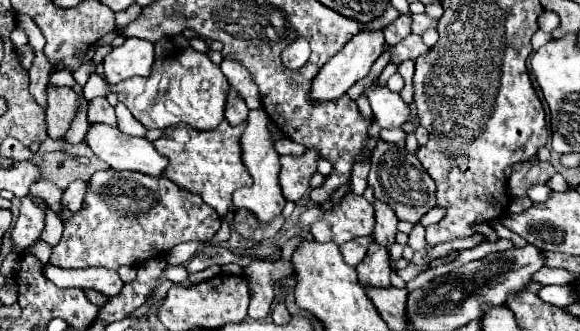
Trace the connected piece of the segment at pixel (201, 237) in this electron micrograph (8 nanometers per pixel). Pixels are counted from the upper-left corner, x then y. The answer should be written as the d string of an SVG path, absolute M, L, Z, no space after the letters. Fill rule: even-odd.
M105 169L91 175L81 211L65 221L61 241L53 247L49 263L57 267L143 265L171 251L179 243L207 243L221 227L220 216L199 195L179 189L167 177L153 179L143 173ZM121 209L121 213L119 213Z

